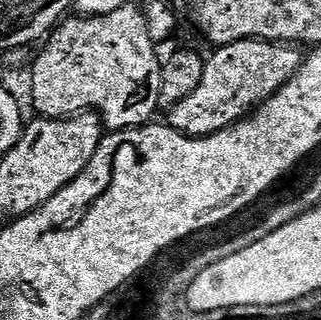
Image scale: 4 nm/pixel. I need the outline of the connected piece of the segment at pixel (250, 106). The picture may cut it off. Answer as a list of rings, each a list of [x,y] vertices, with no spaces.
[[[246,39],[230,43],[224,47],[212,50],[212,55],[205,62],[205,73],[201,77],[201,85],[185,97],[185,101],[177,101],[175,107],[170,108],[169,126],[182,135],[212,135],[221,129],[231,127],[238,119],[250,116],[255,108],[260,107],[269,97],[273,97],[291,78],[299,72],[303,64],[304,52],[298,46],[280,43],[269,39]]]

